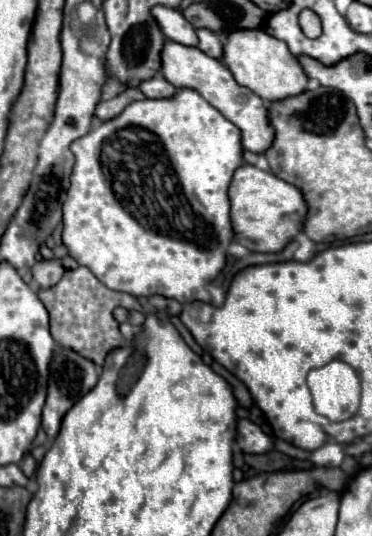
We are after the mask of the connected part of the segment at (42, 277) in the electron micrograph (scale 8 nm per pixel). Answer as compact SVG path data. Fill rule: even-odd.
M58 259L54 261L40 261L32 267L32 277L38 283L38 289L44 287L54 287L64 275L64 267Z

